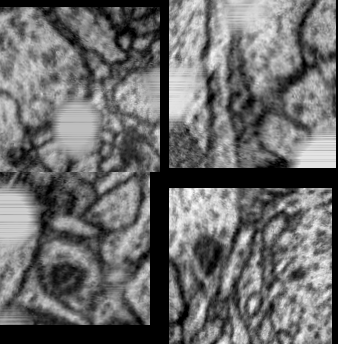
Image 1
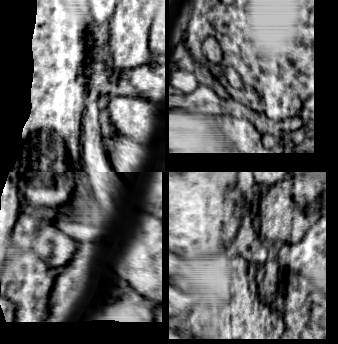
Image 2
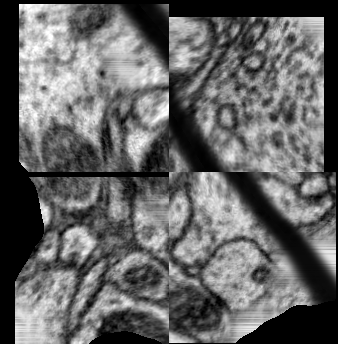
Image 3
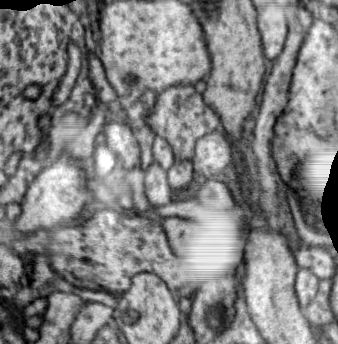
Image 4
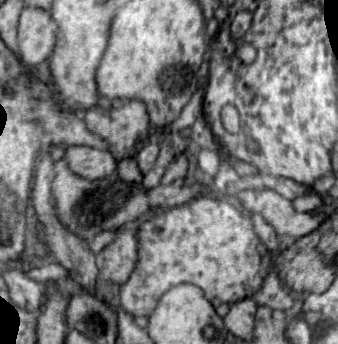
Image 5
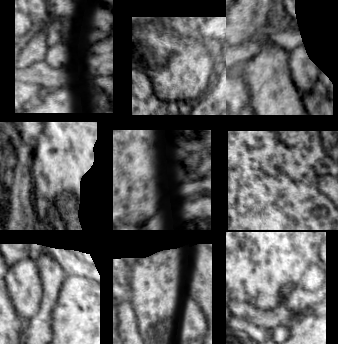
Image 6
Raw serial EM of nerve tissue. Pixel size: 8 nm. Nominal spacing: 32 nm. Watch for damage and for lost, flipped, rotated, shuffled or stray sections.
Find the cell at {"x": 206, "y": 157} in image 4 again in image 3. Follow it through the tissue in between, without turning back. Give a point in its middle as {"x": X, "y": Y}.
{"x": 157, "y": 107}

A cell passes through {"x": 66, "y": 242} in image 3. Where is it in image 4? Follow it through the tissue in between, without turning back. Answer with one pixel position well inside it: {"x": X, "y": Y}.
{"x": 307, "y": 285}

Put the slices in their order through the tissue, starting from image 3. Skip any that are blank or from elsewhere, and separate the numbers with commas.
3, 5, 2, 6, 1, 4

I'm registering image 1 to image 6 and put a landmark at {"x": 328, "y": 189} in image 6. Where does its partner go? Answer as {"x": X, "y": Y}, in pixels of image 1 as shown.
{"x": 281, "y": 226}

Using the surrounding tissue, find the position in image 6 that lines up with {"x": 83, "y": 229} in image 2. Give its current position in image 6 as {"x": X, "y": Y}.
{"x": 282, "y": 38}

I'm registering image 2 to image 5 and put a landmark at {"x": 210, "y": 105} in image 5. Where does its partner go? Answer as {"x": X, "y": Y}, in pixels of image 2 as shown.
{"x": 191, "y": 36}

